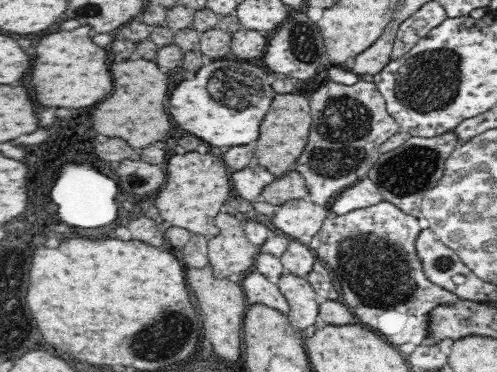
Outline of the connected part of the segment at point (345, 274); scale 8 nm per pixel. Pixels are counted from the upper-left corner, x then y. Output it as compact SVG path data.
M382 200L379 204L357 208L347 214L327 216L308 245L317 259L323 258L327 270L337 278L343 290L343 302L353 314L357 314L362 325L396 346L407 343L421 345L431 337L431 311L435 307L454 305L461 300L455 292L427 278L415 246L419 230L415 217L403 212L396 204Z

